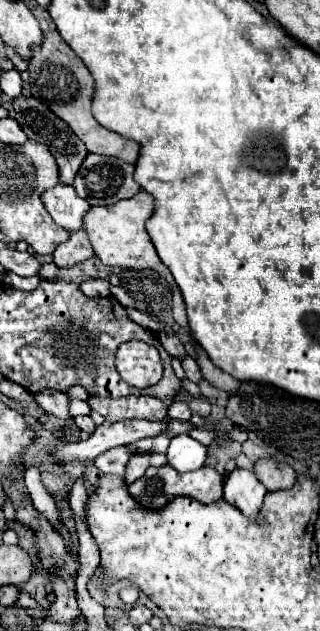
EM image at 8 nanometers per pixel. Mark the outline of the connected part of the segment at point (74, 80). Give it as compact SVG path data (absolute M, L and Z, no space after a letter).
M48 30L44 34L44 44L40 50L34 52L32 60L28 62L28 72L30 72L32 96L44 102L56 116L60 116L76 132L76 136L86 144L88 152L114 156L124 162L136 164L140 156L140 144L134 140L122 138L120 134L110 132L96 122L96 118L92 116L92 100L94 100L92 74L86 70L84 62L70 50L70 46L62 40L62 36L56 30Z

